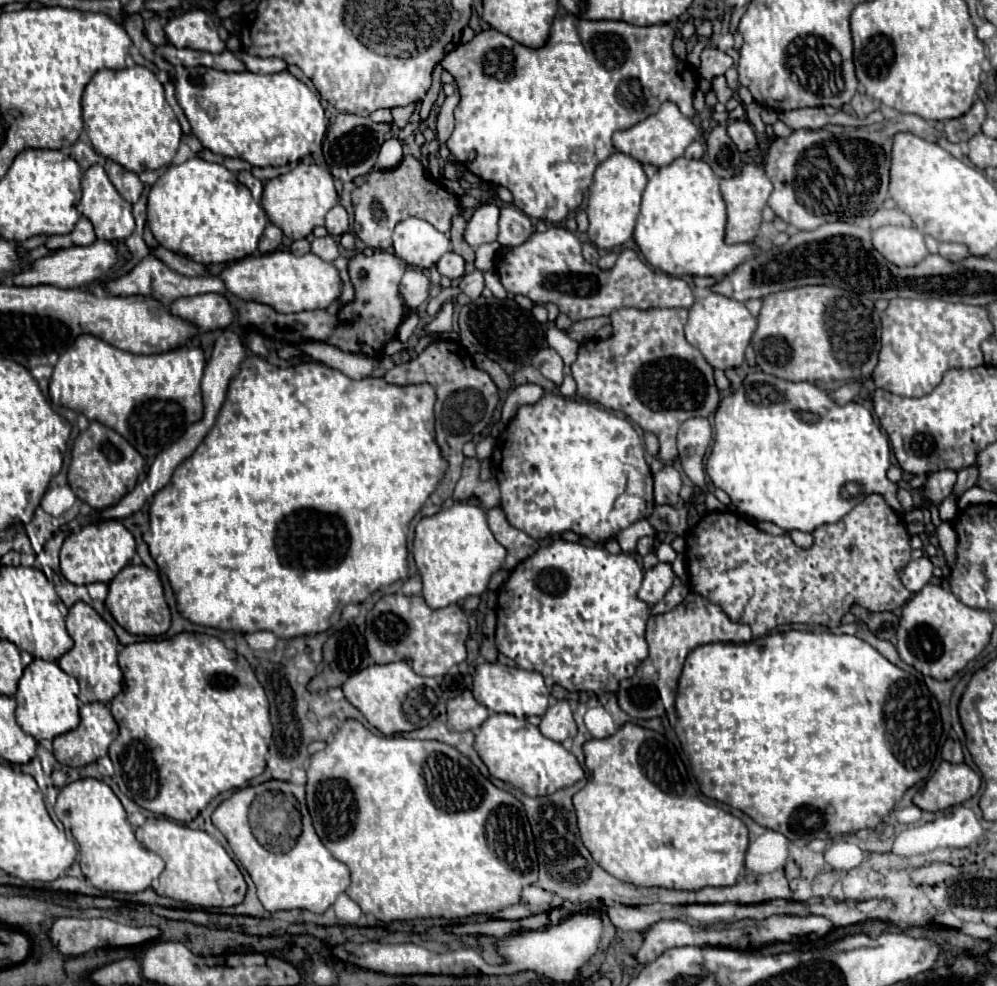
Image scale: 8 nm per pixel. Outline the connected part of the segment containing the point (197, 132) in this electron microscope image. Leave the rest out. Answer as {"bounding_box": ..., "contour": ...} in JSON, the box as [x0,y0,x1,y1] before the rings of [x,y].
{"bounding_box":[176,66,326,168],"contour":[[[206,66],[184,68],[182,76],[176,78],[176,100],[178,100],[180,108],[184,110],[188,122],[192,126],[192,134],[204,144],[204,148],[212,150],[214,154],[222,154],[222,156],[230,156],[230,158],[242,158],[242,160],[246,160],[252,166],[262,166],[262,168],[264,166],[286,166],[286,164],[290,164],[294,160],[300,160],[306,154],[316,152],[322,146],[320,138],[324,140],[324,134],[326,134],[326,116],[324,116],[324,108],[322,108],[318,96],[304,82],[300,82],[298,78],[294,78],[290,72],[280,72],[280,74],[252,74],[252,72],[220,72],[220,70],[206,68]]]}

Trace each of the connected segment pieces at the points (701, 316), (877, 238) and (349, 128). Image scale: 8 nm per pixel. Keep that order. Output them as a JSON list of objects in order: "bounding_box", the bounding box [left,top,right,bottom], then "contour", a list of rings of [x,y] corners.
[{"bounding_box":[686,292,756,370],"contour":[[[710,292],[708,296],[698,298],[690,308],[686,324],[686,340],[702,352],[702,356],[708,360],[712,368],[728,370],[744,364],[744,352],[754,330],[756,318],[748,312],[748,308],[742,302]]]},{"bounding_box":[872,226,928,268],"contour":[[[882,226],[874,230],[872,244],[874,248],[878,248],[878,252],[882,252],[882,256],[886,256],[890,264],[896,264],[900,268],[920,264],[928,256],[924,234],[920,234],[914,226]]]},{"bounding_box":[324,114,390,182],"contour":[[[338,114],[334,126],[328,130],[324,140],[324,158],[332,176],[342,182],[350,182],[362,174],[368,174],[376,164],[378,150],[388,132],[390,124],[376,124],[370,118],[356,114]]]}]

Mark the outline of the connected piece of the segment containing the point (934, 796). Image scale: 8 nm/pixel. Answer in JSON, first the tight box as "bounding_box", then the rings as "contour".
{"bounding_box":[914,762,980,812],"contour":[[[942,762],[926,786],[914,796],[914,804],[928,812],[946,810],[970,800],[980,788],[980,776],[966,764]]]}

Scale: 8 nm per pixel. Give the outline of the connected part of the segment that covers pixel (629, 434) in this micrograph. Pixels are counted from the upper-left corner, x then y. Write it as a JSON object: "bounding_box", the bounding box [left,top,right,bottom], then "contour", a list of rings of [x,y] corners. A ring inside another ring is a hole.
{"bounding_box":[492,394,655,542],"contour":[[[546,394],[538,404],[534,406],[520,406],[516,416],[512,418],[512,422],[506,426],[506,430],[498,436],[496,440],[496,446],[494,446],[494,454],[492,454],[492,474],[496,476],[498,480],[498,486],[500,486],[500,492],[502,492],[502,500],[500,500],[500,508],[504,510],[508,522],[526,532],[528,536],[532,536],[534,540],[538,542],[544,542],[556,534],[562,534],[566,530],[572,530],[580,536],[586,536],[594,542],[604,542],[608,538],[612,538],[614,534],[618,534],[620,530],[624,530],[628,524],[632,524],[634,520],[640,520],[644,516],[650,516],[652,510],[654,510],[655,502],[653,495],[653,475],[649,465],[644,459],[644,446],[640,442],[640,436],[636,434],[636,430],[632,428],[632,424],[624,418],[624,416],[618,416],[614,412],[608,412],[596,404],[590,404],[590,402],[578,402],[574,398],[568,398],[568,402],[558,396],[558,394]]]}

